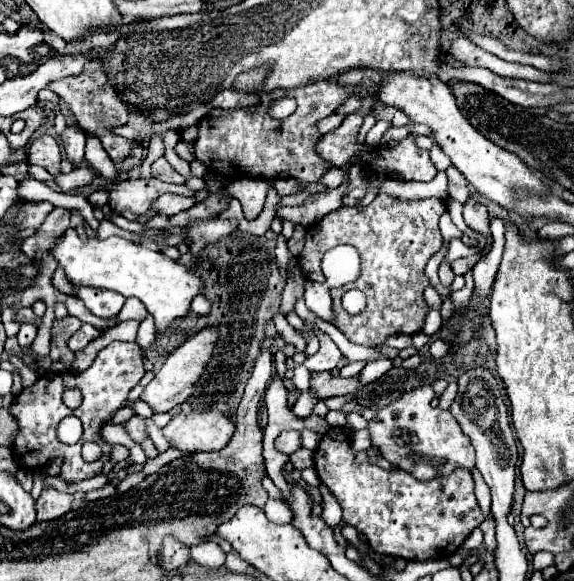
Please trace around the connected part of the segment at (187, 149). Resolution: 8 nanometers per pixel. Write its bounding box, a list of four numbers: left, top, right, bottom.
[175,140,196,162]

